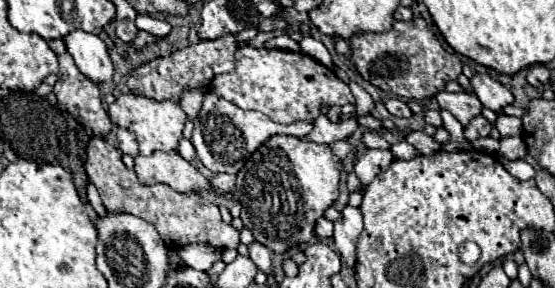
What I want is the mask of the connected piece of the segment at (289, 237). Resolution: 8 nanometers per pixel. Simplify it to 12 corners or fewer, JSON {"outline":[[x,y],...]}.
{"outline":[[274,135],[234,195],[254,239],[284,253],[338,197],[328,145]]}

